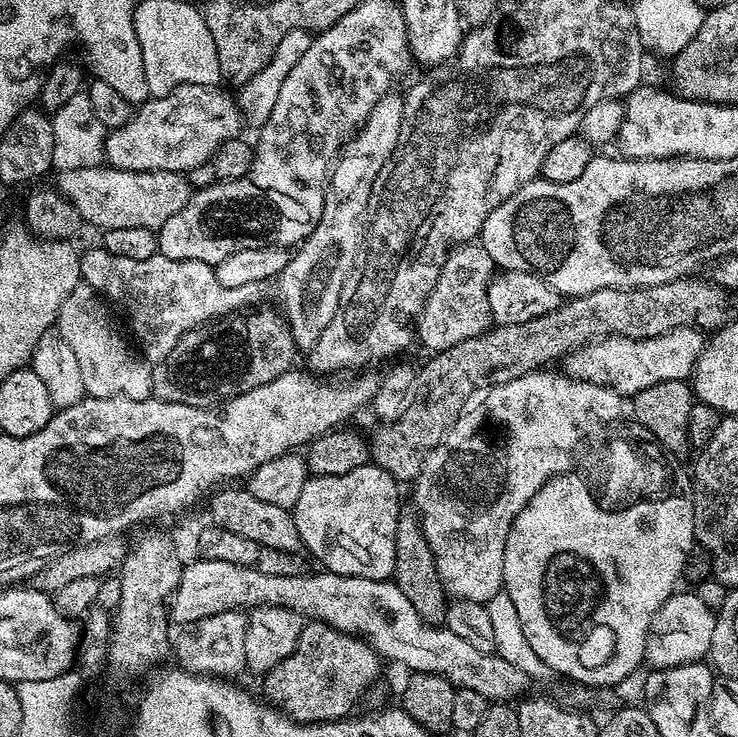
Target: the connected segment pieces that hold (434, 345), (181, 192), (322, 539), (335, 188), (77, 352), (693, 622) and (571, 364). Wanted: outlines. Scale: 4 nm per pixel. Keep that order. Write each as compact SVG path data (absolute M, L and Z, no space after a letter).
M479 242L457 244L449 251L444 265L440 268L438 280L430 290L420 319L416 322L415 335L435 354L450 346L458 346L458 342L466 342L466 338L481 336L493 327L492 311L488 301L488 284L497 271L495 262L486 254L484 245Z
M101 166L86 170L66 170L55 177L55 187L78 210L85 225L93 224L104 232L125 226L146 226L158 230L192 196L194 185L183 172L154 170L153 172L130 172Z
M374 463L358 466L350 474L312 476L302 486L298 502L291 508L294 526L298 526L303 551L309 552L325 572L354 578L393 579L396 570L396 527L402 511L398 481Z
M399 95L383 96L351 139L339 149L340 157L337 160L335 157L324 189L322 218L304 243L291 253L286 270L274 281L276 296L280 299L279 311L288 321L297 349L312 349L338 310L342 286L354 262L360 258L374 178L378 178L382 166L386 166L394 154L394 146L398 146L403 109L404 102Z
M82 282L70 298L66 298L60 311L60 337L70 346L70 350L74 350L74 358L78 358L78 370L82 370L84 391L88 396L125 396L131 400L147 400L152 396L152 368L143 356L128 349L119 326L112 321L108 311L109 305L100 293Z
M677 590L654 614L652 625L648 631L648 641L644 647L644 659L653 669L673 668L678 664L700 662L708 656L710 637L714 635L716 613L702 603L695 591Z
M695 326L675 328L661 336L641 340L629 336L606 336L568 353L562 361L562 371L576 380L594 382L614 389L621 397L631 398L646 390L646 386L654 386L658 382L688 380L696 369L705 343L705 333Z

